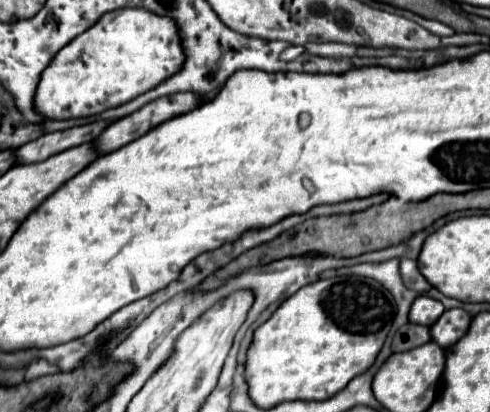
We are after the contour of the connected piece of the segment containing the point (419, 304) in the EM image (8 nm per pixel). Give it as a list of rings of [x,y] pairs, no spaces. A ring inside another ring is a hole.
[[[419,295],[413,301],[413,305],[411,305],[409,321],[417,323],[417,325],[427,325],[429,327],[429,325],[433,325],[441,317],[443,311],[445,311],[445,307],[439,301],[435,301],[435,299],[427,297],[427,295]]]

